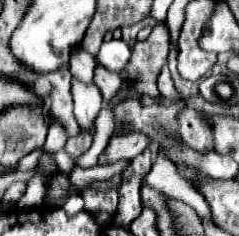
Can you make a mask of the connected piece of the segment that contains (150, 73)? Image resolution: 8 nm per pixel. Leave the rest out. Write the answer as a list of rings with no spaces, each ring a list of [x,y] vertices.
[[[157,24],[151,36],[145,42],[137,42],[133,48],[131,62],[125,66],[125,80],[133,82],[133,90],[137,94],[149,94],[153,98],[159,96],[157,90],[157,74],[161,66],[167,62],[169,54],[169,30],[163,24]]]

